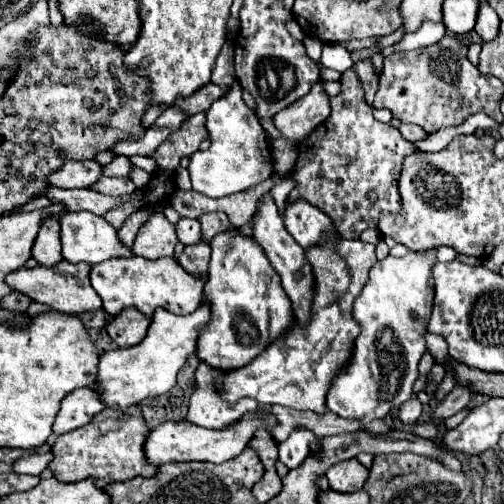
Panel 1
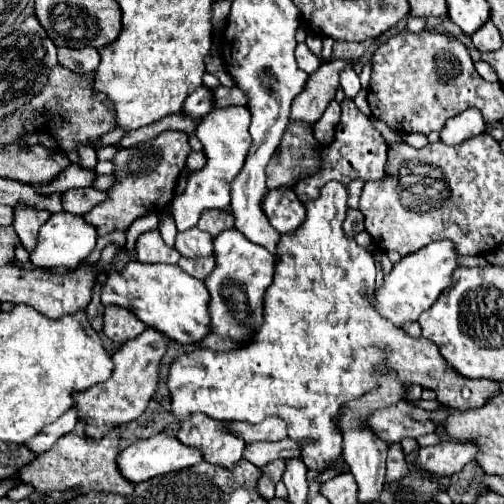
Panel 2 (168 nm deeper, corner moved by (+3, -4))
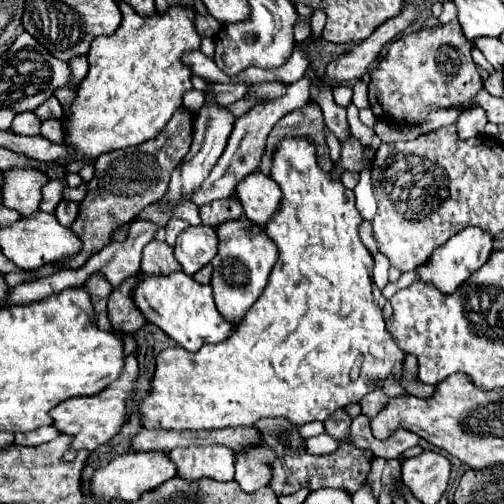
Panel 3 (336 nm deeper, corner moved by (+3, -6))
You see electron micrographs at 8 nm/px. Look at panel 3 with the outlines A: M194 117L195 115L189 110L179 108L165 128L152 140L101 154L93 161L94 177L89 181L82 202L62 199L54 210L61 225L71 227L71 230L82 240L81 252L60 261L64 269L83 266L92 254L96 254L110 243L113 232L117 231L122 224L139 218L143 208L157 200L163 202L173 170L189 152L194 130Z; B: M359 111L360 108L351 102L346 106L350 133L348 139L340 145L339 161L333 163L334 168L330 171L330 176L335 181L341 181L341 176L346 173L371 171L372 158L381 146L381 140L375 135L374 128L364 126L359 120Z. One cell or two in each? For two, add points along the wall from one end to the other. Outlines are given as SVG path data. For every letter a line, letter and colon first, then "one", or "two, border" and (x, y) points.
A: two, border (80, 203), (76, 218), (69, 226)
B: two, border (350, 132), (367, 146), (371, 143), (371, 138), (374, 134)

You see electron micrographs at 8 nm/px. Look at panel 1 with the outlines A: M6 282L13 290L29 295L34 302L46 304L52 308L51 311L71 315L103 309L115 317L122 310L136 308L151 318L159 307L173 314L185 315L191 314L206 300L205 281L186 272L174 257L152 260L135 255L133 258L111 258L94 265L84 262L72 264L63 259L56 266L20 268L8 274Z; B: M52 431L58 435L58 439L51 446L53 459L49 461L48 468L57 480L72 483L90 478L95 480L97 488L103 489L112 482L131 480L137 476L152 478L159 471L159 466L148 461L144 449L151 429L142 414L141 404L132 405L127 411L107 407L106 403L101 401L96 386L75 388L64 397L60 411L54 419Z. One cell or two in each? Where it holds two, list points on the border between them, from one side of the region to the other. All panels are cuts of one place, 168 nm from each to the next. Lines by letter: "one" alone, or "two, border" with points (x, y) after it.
A: two, border (91, 265), (88, 277), (91, 287), (102, 301), (103, 308)
B: two, border (107, 407), (98, 411), (84, 425), (58, 435)

